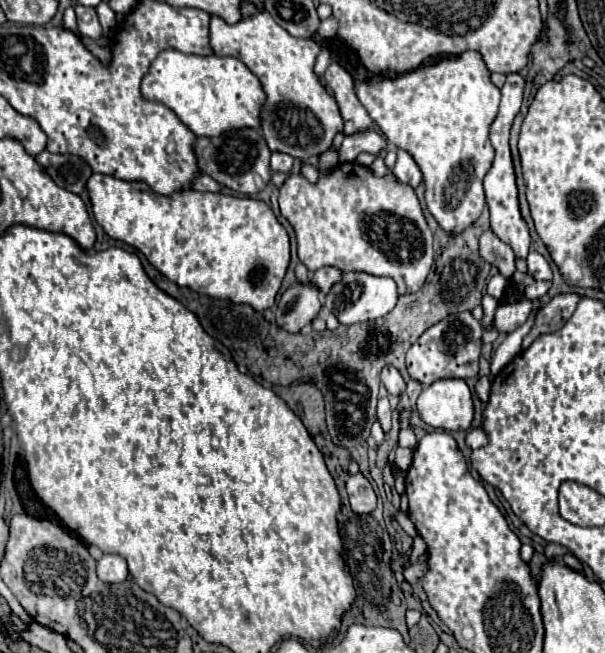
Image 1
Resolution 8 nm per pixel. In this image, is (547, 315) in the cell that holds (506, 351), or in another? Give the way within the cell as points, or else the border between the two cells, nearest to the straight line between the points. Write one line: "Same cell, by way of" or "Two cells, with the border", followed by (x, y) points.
Two cells, with the border (521, 351), (523, 339), (530, 333), (530, 330), (532, 330), (534, 324), (536, 323), (536, 316), (538, 315), (539, 306)

